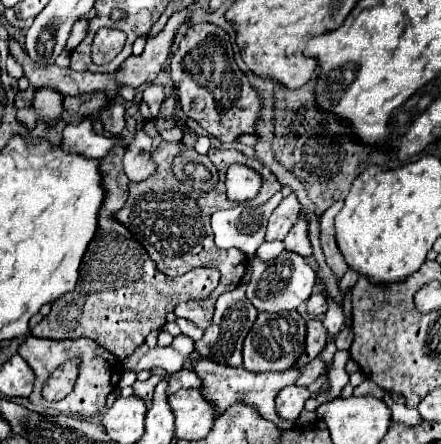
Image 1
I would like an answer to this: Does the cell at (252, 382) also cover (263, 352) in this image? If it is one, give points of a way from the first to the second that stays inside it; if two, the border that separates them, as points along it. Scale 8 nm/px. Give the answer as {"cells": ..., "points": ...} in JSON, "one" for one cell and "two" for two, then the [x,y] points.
{"cells":"two","points":[[243,366],[245,369],[247,369],[247,371],[252,371],[255,373],[285,372],[287,371],[287,369],[294,368]]}

